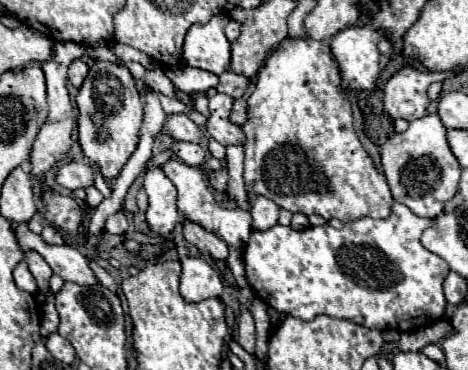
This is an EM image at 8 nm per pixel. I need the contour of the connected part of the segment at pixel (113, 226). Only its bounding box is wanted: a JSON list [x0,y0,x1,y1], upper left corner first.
[104,211,128,235]

